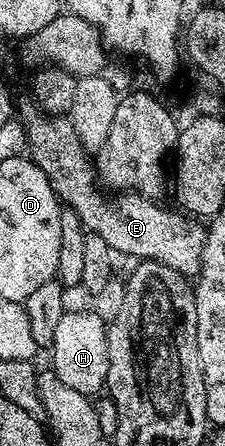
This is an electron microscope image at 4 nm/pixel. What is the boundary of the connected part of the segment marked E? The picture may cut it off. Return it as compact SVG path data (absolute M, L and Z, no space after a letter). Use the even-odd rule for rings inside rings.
M32 101L22 104L21 107L19 104L18 115L24 124L27 154L38 165L38 169L46 173L50 185L56 190L57 199L79 216L80 222L91 234L102 237L102 241L106 241L106 245L110 245L113 252L120 254L121 251L124 255L133 255L133 260L166 261L170 259L171 230L178 233L179 239L188 250L194 251L192 259L171 260L170 265L185 277L199 276L206 240L206 227L203 222L179 210L167 211L166 208L159 207L161 204L157 200L147 199L145 195L116 193L111 196L113 199L107 199L98 182L97 164L78 139L71 118L48 115Z

